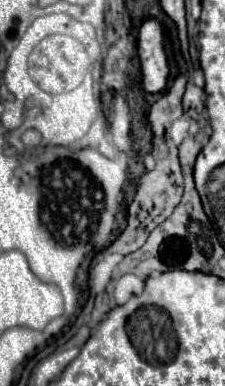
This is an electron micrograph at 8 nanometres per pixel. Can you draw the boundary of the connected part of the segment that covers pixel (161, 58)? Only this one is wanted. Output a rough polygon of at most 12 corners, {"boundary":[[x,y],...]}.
{"boundary":[[155,18],[139,30],[143,88],[161,92],[169,64],[163,28]]}

